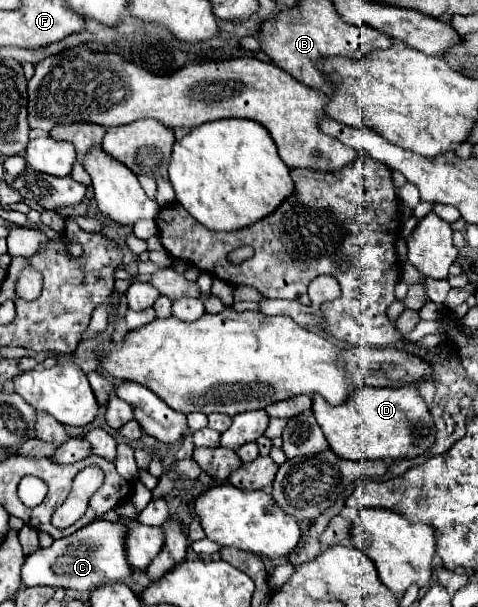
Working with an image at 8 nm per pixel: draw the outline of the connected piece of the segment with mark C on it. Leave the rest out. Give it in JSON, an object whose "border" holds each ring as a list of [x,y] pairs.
{"border":[[[96,519],[86,527],[78,529],[76,533],[56,539],[50,547],[34,551],[24,567],[22,567],[22,583],[26,587],[34,585],[48,585],[48,587],[62,587],[62,589],[76,589],[86,591],[108,581],[124,581],[132,577],[132,565],[126,553],[126,523],[114,523],[108,519]]]}

